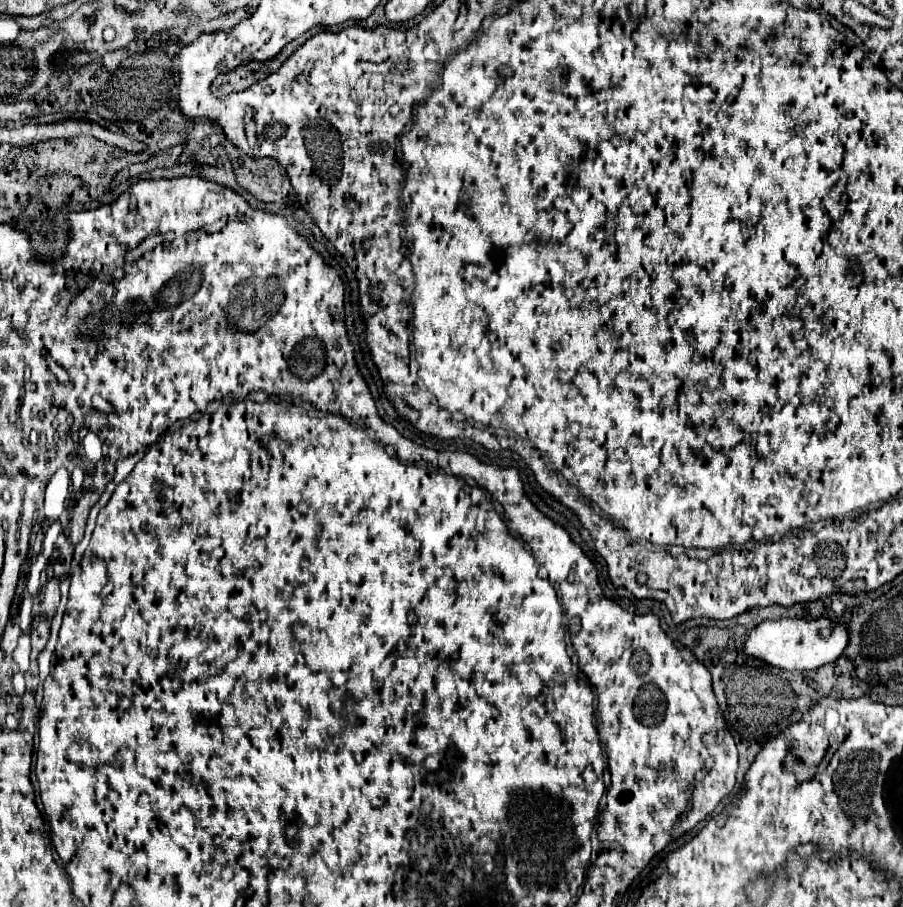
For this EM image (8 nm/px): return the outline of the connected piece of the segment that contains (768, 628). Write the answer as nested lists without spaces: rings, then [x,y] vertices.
[[[782,618],[764,620],[744,640],[744,656],[762,660],[782,670],[816,670],[824,664],[838,660],[848,644],[848,632],[844,624],[834,624],[828,618],[804,620],[804,618]]]

